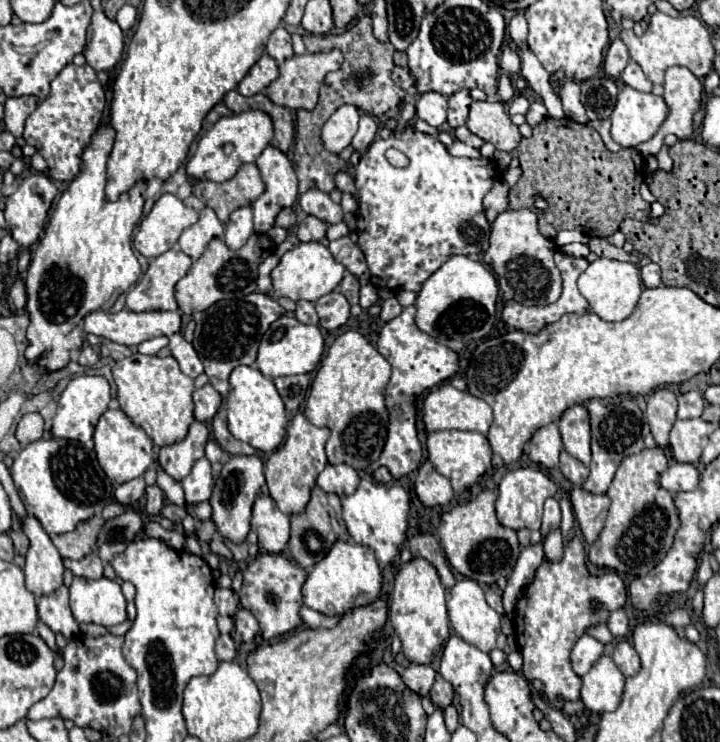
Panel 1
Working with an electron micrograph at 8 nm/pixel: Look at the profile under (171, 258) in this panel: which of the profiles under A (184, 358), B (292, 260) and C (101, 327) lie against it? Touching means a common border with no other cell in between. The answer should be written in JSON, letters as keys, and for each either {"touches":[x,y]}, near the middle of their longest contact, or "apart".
{"A":"apart","B":"apart","C":{"touches":[151,310]}}

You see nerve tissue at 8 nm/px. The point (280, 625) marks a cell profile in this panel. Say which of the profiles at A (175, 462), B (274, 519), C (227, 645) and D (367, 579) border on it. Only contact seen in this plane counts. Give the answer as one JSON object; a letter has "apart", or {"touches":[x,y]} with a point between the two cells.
{"A":"apart","B":{"touches":[274,553]},"C":"apart","D":{"touches":[301,588]}}

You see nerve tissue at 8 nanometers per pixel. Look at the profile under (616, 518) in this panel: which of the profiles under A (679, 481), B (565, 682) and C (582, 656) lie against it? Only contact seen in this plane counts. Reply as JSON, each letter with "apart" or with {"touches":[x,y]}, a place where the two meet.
{"A":{"touches":[659,478]},"B":{"touches":[611,570]},"C":"apart"}

